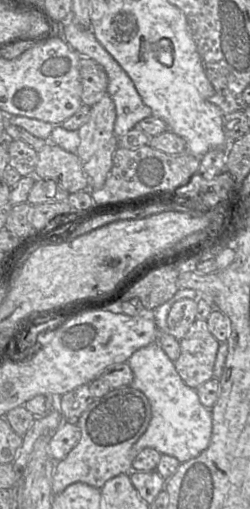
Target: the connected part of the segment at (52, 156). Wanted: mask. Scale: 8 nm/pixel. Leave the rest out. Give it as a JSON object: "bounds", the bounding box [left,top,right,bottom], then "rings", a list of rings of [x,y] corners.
{"bounds":[34,141,89,194],"rings":[[[50,141],[38,152],[34,176],[38,179],[53,180],[70,194],[89,190],[89,180],[77,154]]]}

